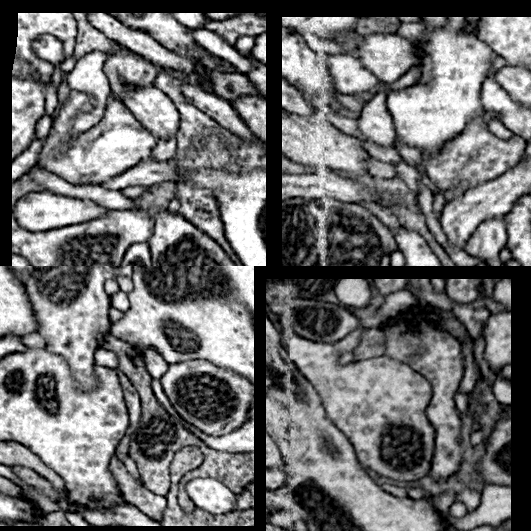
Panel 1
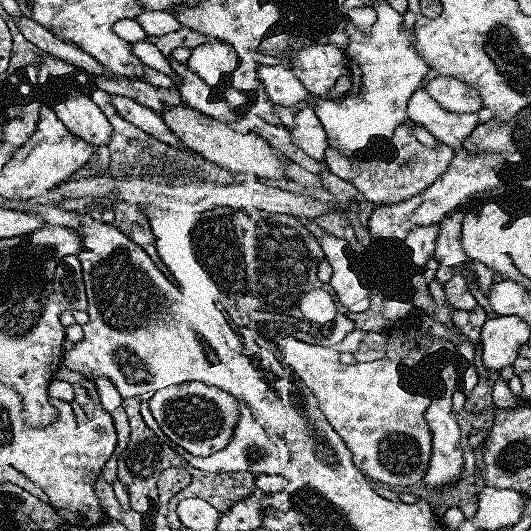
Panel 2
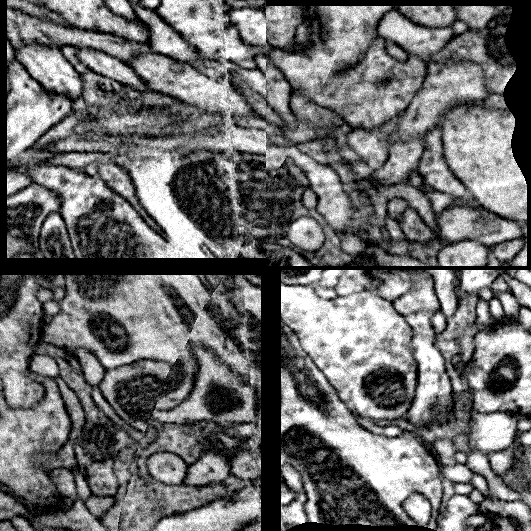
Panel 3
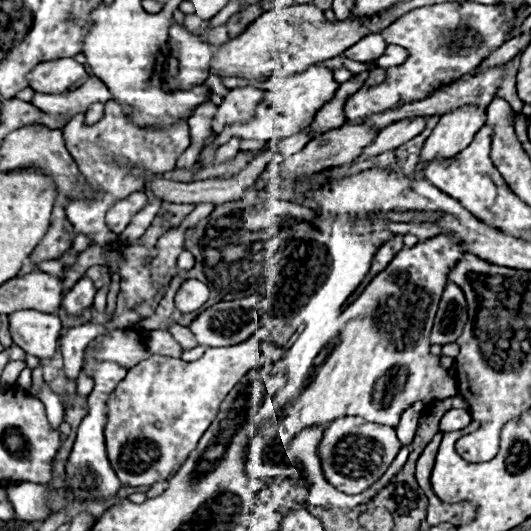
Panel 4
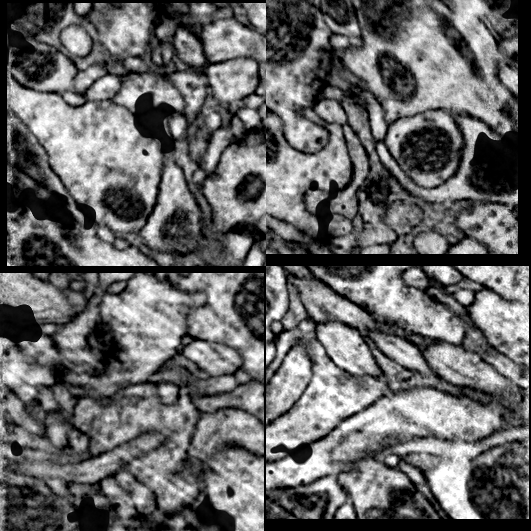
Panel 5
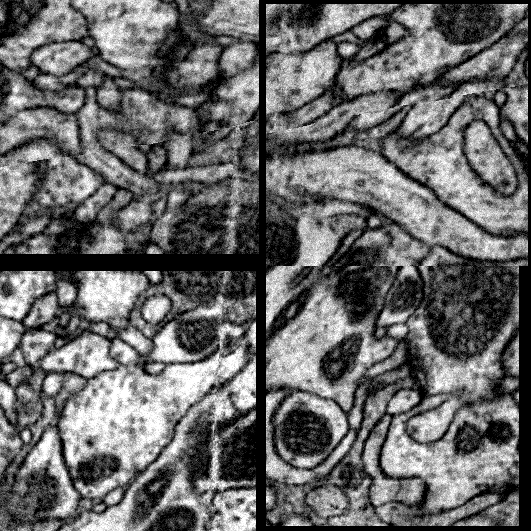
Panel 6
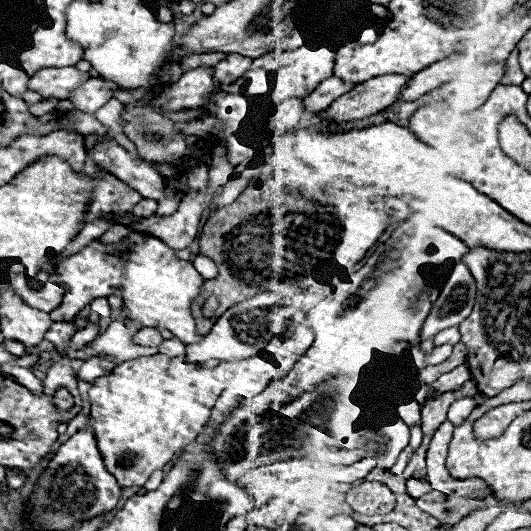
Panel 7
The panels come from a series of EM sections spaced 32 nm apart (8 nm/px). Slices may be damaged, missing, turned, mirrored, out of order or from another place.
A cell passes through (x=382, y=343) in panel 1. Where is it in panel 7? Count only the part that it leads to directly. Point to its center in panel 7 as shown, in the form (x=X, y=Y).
(x=173, y=347)

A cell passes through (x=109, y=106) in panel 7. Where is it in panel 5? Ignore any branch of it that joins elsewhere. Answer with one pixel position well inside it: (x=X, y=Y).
(x=169, y=393)

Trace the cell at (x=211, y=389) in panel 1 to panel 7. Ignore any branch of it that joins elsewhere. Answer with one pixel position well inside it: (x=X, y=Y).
(x=368, y=437)

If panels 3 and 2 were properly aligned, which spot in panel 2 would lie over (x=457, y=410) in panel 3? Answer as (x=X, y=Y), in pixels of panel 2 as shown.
(x=470, y=483)

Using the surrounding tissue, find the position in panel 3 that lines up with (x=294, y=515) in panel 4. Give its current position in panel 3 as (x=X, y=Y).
(x=212, y=462)

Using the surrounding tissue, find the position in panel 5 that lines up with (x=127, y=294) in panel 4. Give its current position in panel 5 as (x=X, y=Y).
(x=140, y=40)

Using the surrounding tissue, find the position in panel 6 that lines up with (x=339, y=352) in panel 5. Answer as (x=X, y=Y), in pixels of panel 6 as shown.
(x=435, y=119)

